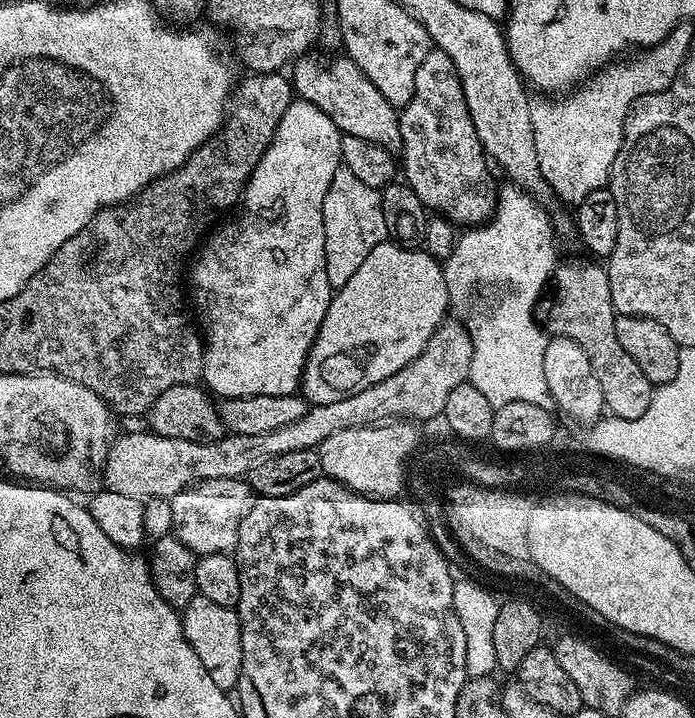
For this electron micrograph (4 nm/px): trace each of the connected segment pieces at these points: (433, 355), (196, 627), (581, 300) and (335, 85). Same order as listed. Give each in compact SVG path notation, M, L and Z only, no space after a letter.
M445 321L436 328L422 352L402 370L376 383L373 388L349 396L351 400L356 400L356 420L352 420L352 428L393 418L417 421L437 419L450 398L450 391L468 380L472 358L472 339L467 329L461 323Z
M198 594L183 608L182 623L186 642L190 642L194 654L198 654L198 662L202 662L214 686L225 690L235 689L242 674L240 613L235 608L218 606L218 602L210 602L210 598Z
M560 262L550 284L556 289L552 292L552 305L548 308L547 331L552 336L570 338L578 342L582 350L586 350L586 358L590 358L590 366L594 366L594 378L598 378L598 386L602 386L604 407L611 415L632 420L642 418L650 406L654 386L646 374L642 374L638 362L634 362L634 358L622 350L622 342L618 342L618 313L610 298L607 271L596 264Z
M340 54L325 64L320 56L304 56L298 60L291 65L290 79L299 99L321 108L343 135L362 138L383 152L402 153L400 112L382 98L382 90L366 78L363 70L347 54Z

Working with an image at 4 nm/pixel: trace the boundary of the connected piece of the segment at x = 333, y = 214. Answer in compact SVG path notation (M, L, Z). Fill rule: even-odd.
M341 166L330 178L330 190L322 202L324 223L326 278L330 278L333 290L346 286L358 266L362 266L366 254L374 246L389 239L387 222L383 217L383 202L377 189L366 186L348 168Z

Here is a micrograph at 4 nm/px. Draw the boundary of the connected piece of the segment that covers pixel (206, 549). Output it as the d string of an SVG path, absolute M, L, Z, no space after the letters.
M243 479L201 480L200 483L193 484L190 488L183 488L178 495L171 497L171 535L177 536L189 550L196 553L197 557L219 552L235 553L238 526L250 510L253 499L254 493Z

